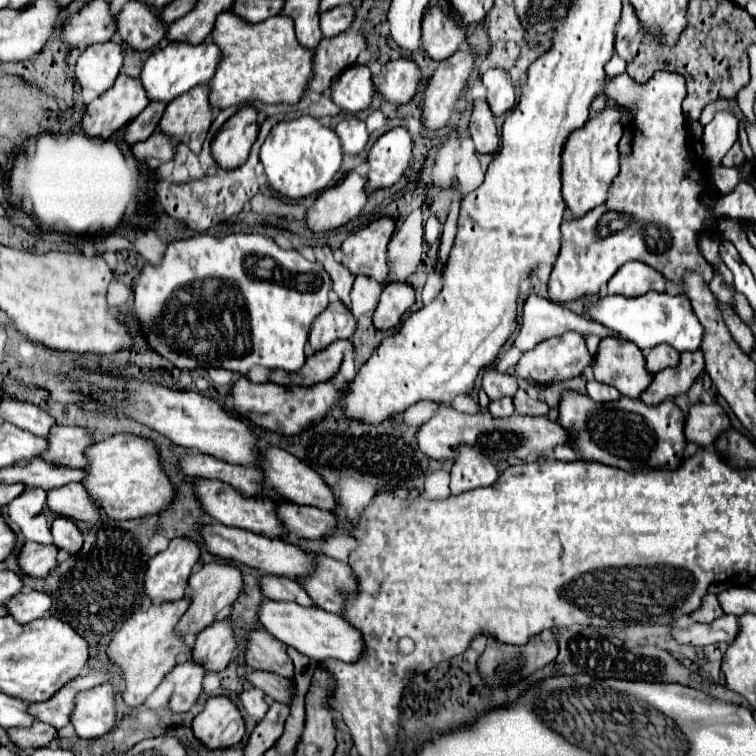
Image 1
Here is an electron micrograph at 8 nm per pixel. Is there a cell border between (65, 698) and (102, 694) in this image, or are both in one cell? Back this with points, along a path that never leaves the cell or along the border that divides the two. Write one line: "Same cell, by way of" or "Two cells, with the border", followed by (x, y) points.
Two cells, with the border (70, 723), (70, 716), (76, 705), (77, 695), (97, 685), (108, 683)

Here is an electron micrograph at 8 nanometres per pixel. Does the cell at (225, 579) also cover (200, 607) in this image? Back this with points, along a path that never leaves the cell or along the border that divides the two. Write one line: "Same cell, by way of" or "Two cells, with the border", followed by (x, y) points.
Same cell, by way of (208, 588)

